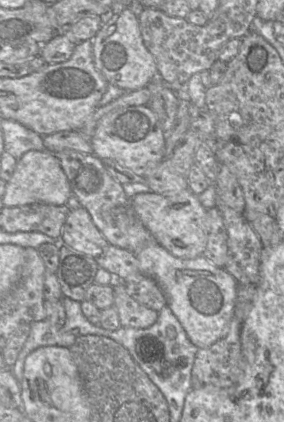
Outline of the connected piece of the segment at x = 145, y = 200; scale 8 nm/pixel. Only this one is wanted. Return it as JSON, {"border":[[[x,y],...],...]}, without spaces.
{"border":[[[189,189],[179,194],[138,193],[131,197],[132,207],[157,243],[174,256],[194,259],[203,256],[209,237],[208,209]]]}

